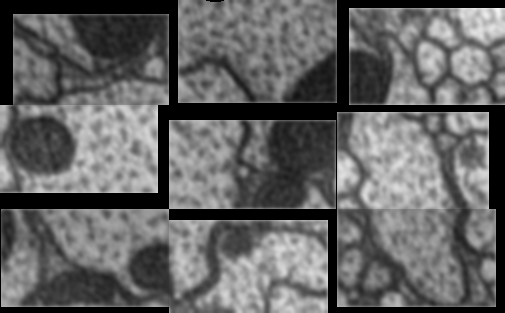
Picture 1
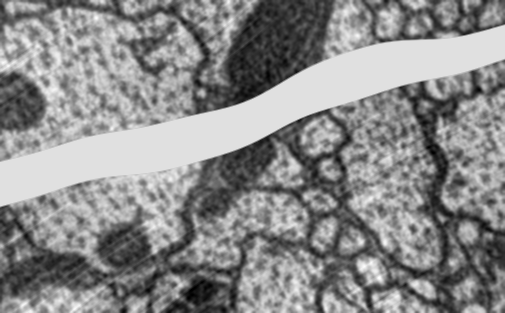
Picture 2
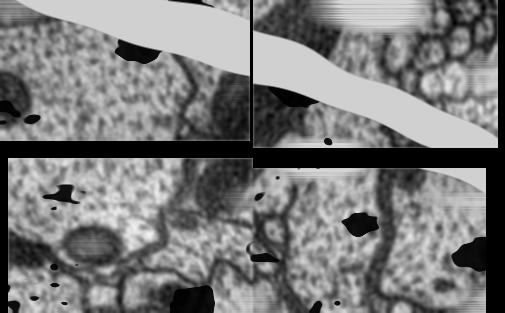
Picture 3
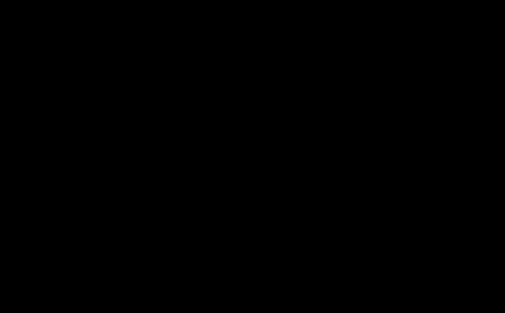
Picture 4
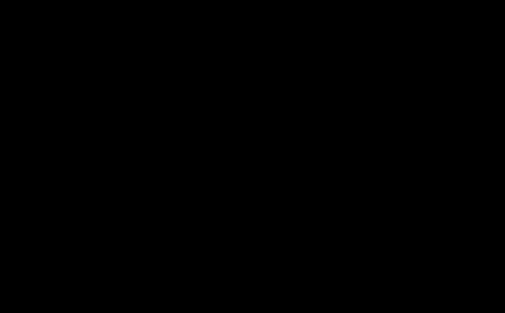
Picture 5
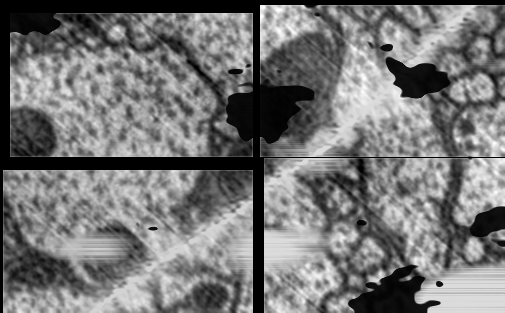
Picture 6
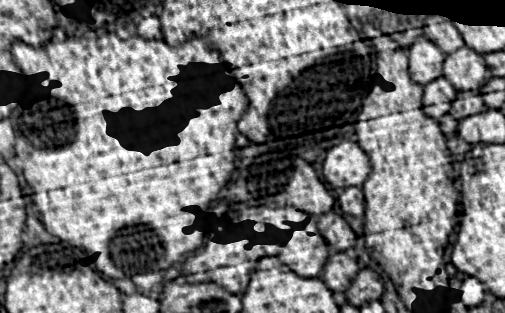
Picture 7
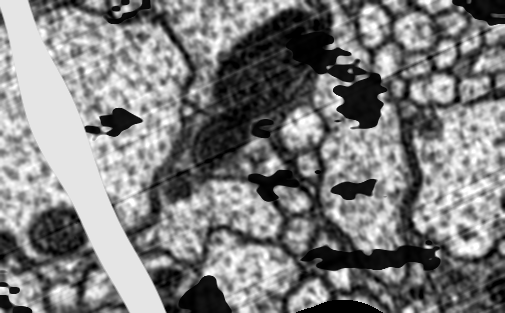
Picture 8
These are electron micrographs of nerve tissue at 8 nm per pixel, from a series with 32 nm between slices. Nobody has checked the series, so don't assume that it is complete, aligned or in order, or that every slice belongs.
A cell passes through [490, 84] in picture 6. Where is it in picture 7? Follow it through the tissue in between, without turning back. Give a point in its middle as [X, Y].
[489, 126]

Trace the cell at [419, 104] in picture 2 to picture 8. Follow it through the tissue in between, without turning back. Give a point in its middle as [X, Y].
[407, 110]

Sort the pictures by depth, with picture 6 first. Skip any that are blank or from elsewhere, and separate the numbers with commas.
6, 7, 3, 8, 1, 2

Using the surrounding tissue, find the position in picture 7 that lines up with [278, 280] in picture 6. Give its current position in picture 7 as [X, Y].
[274, 307]

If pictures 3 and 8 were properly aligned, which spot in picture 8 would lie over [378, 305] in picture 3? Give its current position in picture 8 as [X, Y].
[411, 238]

